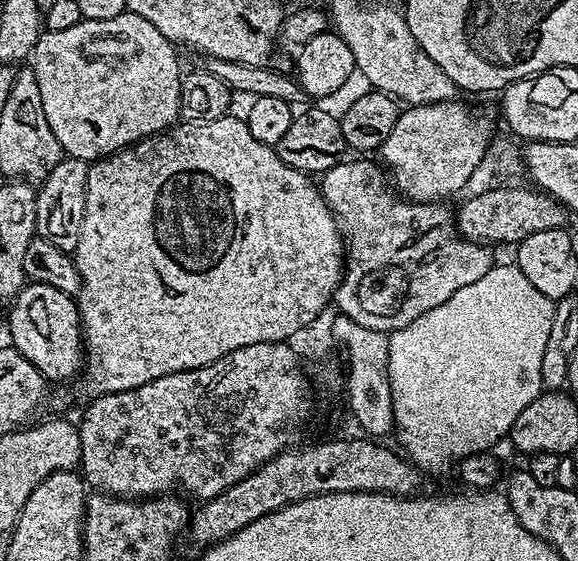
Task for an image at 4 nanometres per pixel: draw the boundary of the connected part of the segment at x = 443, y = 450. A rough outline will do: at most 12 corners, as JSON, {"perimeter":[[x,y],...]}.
{"perimeter":[[498,263],[389,334],[405,456],[493,450],[555,302]]}

